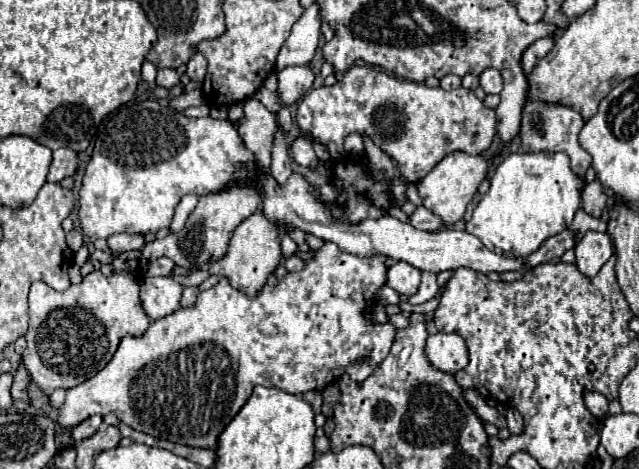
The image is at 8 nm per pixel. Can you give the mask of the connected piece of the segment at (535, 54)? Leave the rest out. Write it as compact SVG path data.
M540 38L540 40L532 42L532 44L522 52L522 58L520 58L520 64L522 64L524 72L530 74L532 68L536 66L536 62L538 62L540 58L544 58L544 56L552 50L552 46L554 46L554 40L552 40L552 38Z

